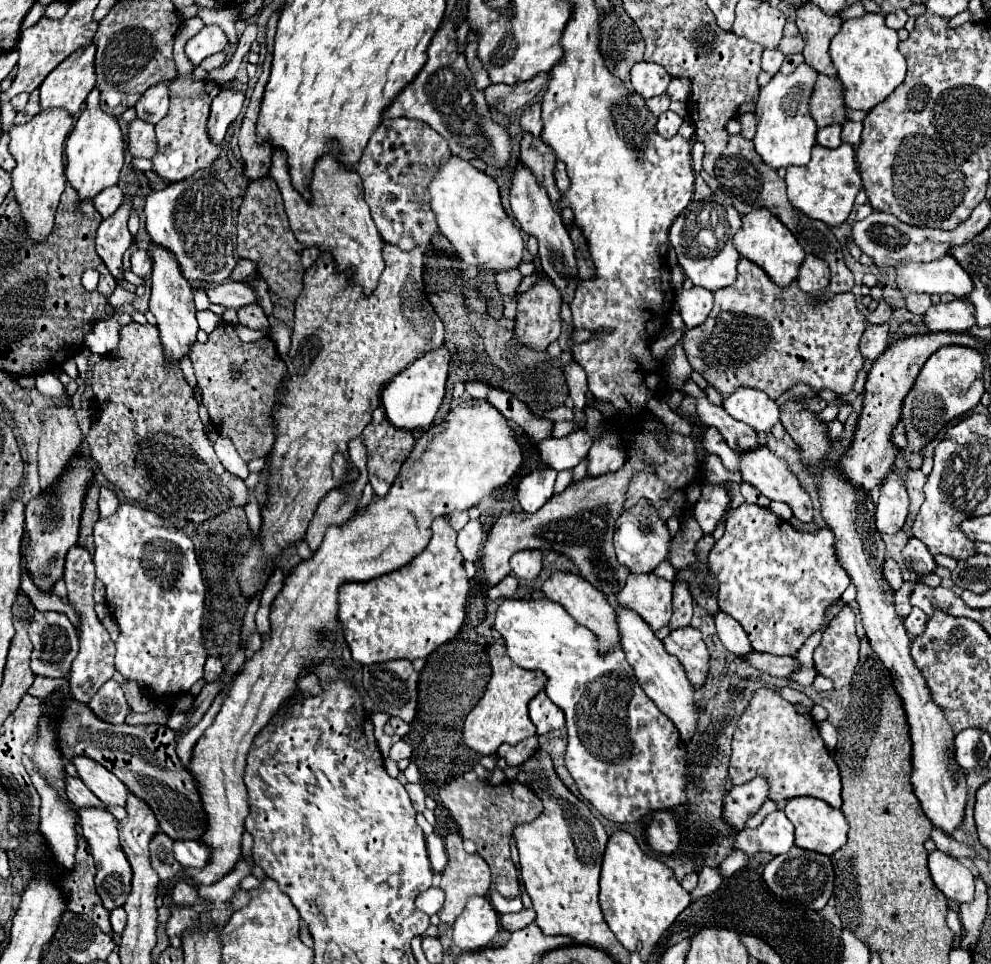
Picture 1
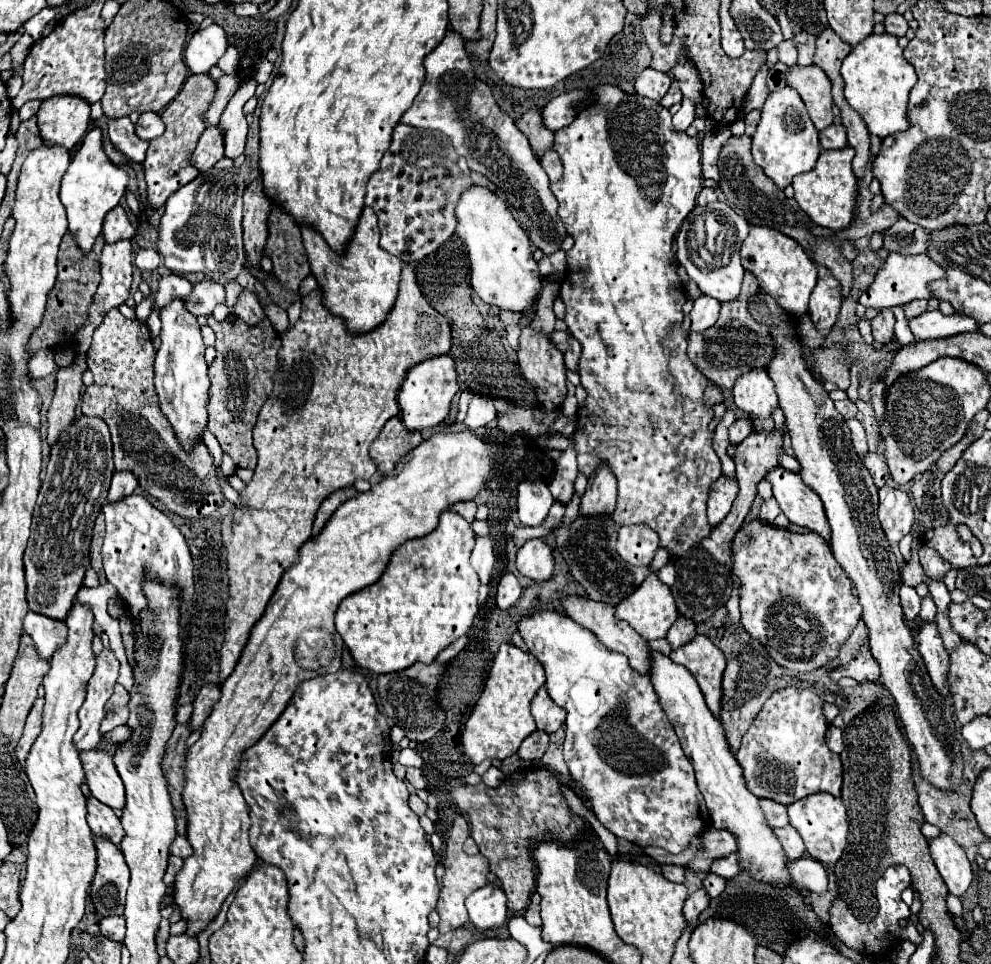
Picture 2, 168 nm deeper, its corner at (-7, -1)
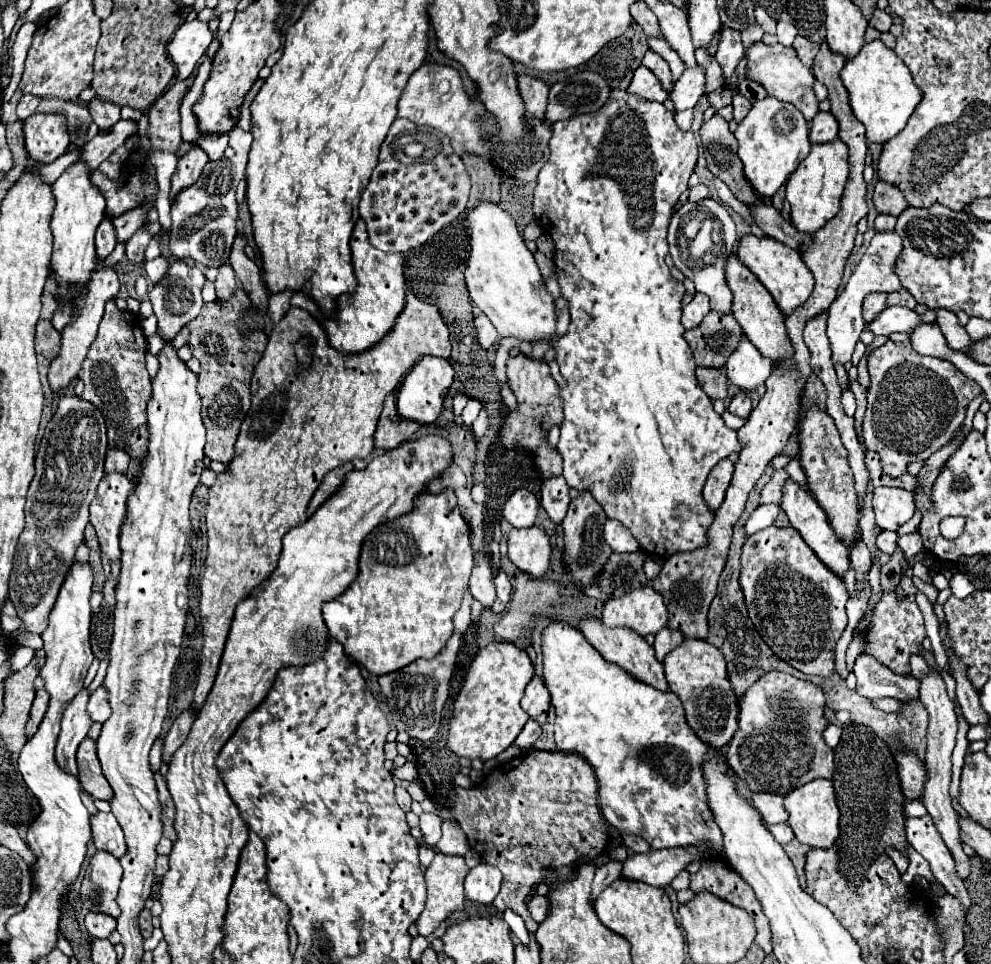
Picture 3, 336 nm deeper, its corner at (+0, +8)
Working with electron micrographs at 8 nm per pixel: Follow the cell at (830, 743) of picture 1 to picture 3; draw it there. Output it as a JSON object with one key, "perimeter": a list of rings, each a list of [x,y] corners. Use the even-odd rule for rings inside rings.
{"perimeter":[[[828,725],[824,731],[824,741],[834,749],[840,741],[840,735],[842,735],[842,729],[838,725]]]}

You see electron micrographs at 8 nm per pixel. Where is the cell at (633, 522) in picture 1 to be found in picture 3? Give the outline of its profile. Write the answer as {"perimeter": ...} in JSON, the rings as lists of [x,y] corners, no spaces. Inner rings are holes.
{"perimeter":[[[612,519],[606,521],[604,537],[614,553],[634,553],[640,549],[640,545],[636,545],[636,539],[618,521],[612,521]]]}

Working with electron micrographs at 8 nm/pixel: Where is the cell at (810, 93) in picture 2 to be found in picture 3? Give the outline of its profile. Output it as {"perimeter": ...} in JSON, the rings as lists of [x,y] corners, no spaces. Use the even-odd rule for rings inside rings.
{"perimeter":[[[756,41],[746,49],[744,57],[746,57],[746,79],[760,83],[770,97],[796,105],[796,109],[804,115],[806,121],[810,121],[818,113],[818,99],[812,91],[814,73],[812,69],[804,67],[804,63],[798,59],[792,47],[784,47],[780,43],[766,45],[764,41]]]}

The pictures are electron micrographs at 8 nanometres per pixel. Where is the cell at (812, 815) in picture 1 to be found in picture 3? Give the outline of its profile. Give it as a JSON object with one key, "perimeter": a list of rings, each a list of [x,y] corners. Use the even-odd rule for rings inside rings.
{"perimeter":[[[814,779],[794,791],[790,791],[784,797],[784,805],[790,813],[788,825],[792,827],[796,839],[808,847],[820,847],[820,849],[828,849],[832,847],[832,843],[836,841],[840,827],[838,827],[838,819],[840,819],[840,811],[836,805],[836,797],[834,797],[834,787],[830,779]]]}

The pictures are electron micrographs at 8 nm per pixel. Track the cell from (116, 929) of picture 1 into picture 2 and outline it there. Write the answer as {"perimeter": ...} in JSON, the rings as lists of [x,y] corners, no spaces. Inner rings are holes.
{"perimeter":[[[107,916],[107,918],[101,918],[101,920],[99,920],[101,934],[107,936],[107,938],[111,938],[111,940],[123,942],[123,934],[125,934],[123,922],[125,922],[123,916]]]}

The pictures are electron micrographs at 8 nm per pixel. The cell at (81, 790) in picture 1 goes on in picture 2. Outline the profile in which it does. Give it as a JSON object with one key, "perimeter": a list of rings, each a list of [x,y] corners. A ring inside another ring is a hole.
{"perimeter":[[[87,796],[87,822],[95,836],[107,836],[119,846],[123,838],[121,820],[115,816],[115,812],[109,806],[105,806],[93,796]]]}

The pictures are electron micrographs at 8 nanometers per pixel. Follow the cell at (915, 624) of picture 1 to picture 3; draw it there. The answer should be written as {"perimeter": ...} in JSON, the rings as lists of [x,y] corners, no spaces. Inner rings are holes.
{"perimeter":[[[932,669],[922,681],[920,681],[920,701],[924,703],[930,721],[928,721],[928,749],[926,749],[926,767],[928,767],[928,783],[924,789],[924,797],[922,803],[928,809],[930,817],[934,819],[936,829],[940,831],[946,847],[950,849],[952,857],[954,857],[954,871],[958,875],[958,879],[966,881],[970,875],[970,859],[968,855],[962,851],[960,847],[960,827],[958,827],[958,815],[952,807],[952,797],[948,793],[950,787],[950,777],[952,777],[952,763],[950,763],[950,755],[954,749],[954,739],[956,739],[956,713],[954,713],[954,705],[950,703],[948,695],[946,695],[946,685],[940,677],[940,673],[936,669]]]}

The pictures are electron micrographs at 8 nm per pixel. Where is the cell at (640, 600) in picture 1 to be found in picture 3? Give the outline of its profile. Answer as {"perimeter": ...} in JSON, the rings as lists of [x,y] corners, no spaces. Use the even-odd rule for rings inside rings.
{"perimeter":[[[652,587],[634,589],[624,597],[610,599],[604,609],[602,617],[606,627],[628,627],[636,631],[640,637],[648,633],[656,635],[662,627],[666,627],[668,611],[664,599]]]}

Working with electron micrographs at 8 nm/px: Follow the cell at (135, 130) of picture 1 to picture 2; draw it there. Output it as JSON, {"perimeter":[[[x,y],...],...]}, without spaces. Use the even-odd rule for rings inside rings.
{"perimeter":[[[127,116],[109,120],[109,138],[131,160],[135,160],[135,162],[143,162],[145,160],[149,142],[137,136],[135,126]]]}

